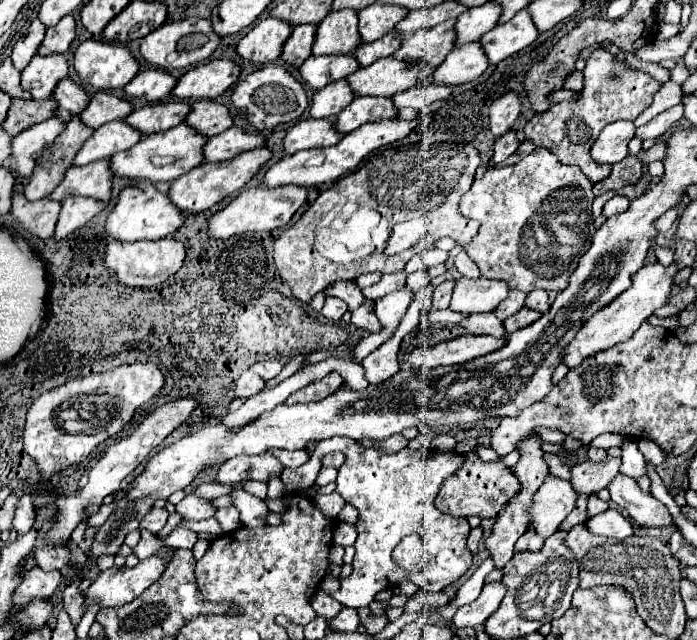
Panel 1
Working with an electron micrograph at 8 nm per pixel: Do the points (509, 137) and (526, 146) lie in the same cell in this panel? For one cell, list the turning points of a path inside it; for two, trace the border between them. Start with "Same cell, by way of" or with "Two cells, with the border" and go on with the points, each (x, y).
Two cells, with the border (499, 166), (501, 163), (504, 163), (510, 156), (512, 156), (512, 154), (515, 154), (517, 152), (517, 149), (521, 143)

